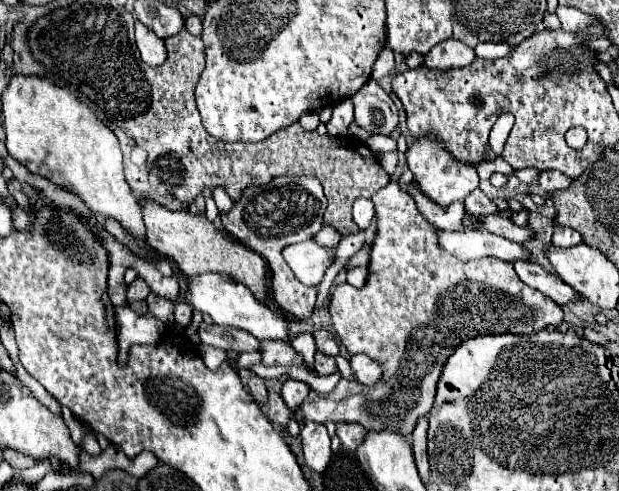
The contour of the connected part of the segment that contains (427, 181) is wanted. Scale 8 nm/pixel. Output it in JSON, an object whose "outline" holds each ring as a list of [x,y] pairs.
{"outline":[[[426,135],[426,137],[414,139],[414,143],[406,151],[406,163],[408,163],[410,171],[414,173],[414,181],[420,185],[420,189],[430,199],[440,203],[442,207],[446,207],[458,199],[464,201],[464,197],[470,195],[480,183],[476,169],[470,163],[462,163],[456,157],[452,157],[452,153],[440,145],[436,135]]]}

